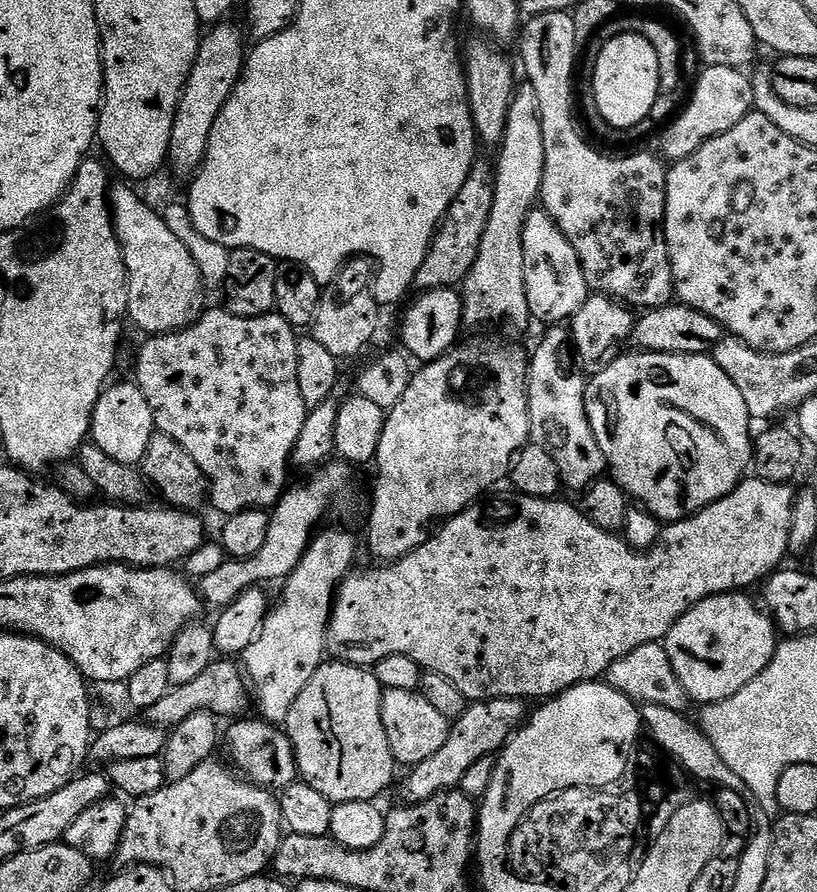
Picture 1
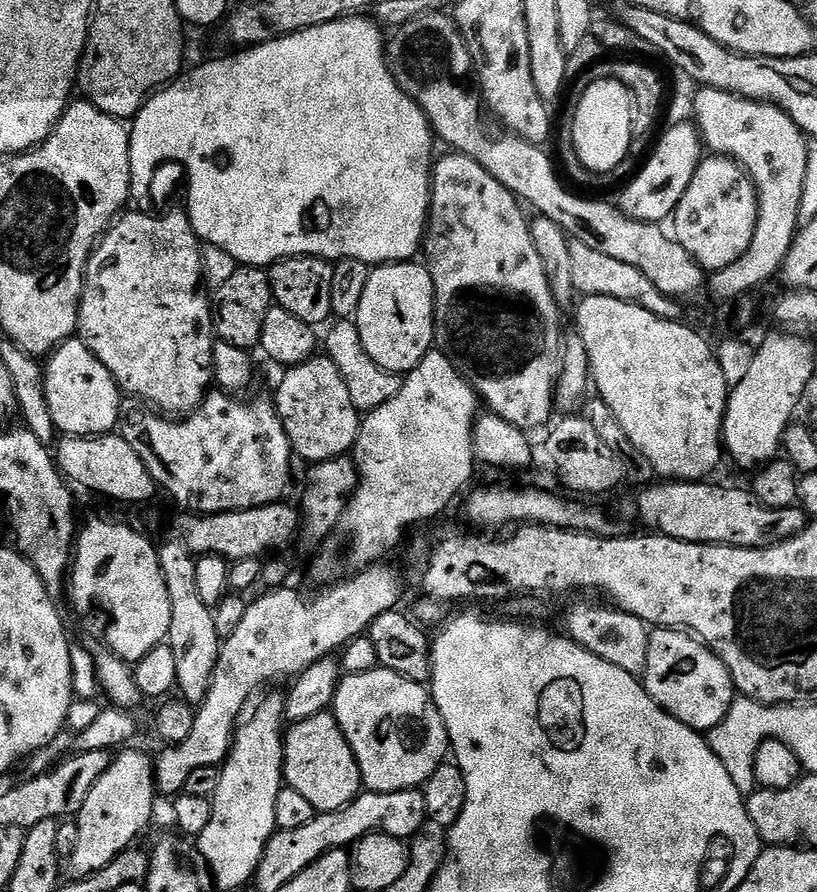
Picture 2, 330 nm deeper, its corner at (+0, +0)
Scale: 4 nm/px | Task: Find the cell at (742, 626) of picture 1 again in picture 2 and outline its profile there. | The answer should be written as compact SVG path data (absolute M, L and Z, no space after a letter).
M653 627L649 631L642 683L650 698L654 698L662 710L701 734L707 734L711 728L718 726L718 722L722 722L722 718L726 718L733 700L738 696L726 665L707 648L703 640L679 628Z

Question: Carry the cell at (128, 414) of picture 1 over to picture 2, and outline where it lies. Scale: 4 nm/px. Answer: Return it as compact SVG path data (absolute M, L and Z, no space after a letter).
M79 338L65 340L47 357L44 390L50 418L54 418L57 433L64 436L103 436L111 433L122 419L122 393L115 378Z

